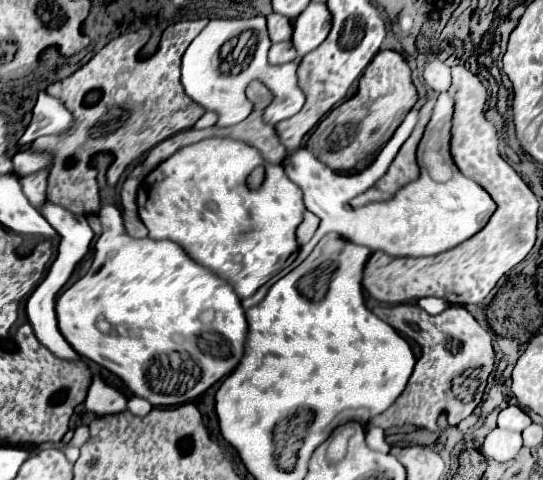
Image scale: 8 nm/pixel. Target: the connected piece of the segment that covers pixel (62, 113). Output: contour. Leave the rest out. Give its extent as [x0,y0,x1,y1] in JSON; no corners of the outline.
[17,91,73,147]

